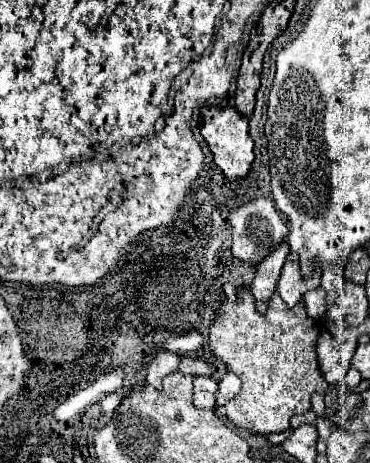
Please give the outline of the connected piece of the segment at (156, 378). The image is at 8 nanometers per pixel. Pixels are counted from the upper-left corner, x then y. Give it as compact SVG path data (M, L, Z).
M159 351L151 363L147 365L147 383L151 383L155 389L161 389L161 379L167 375L167 373L173 373L177 371L177 365L179 365L179 355L177 353L171 353L171 351Z

